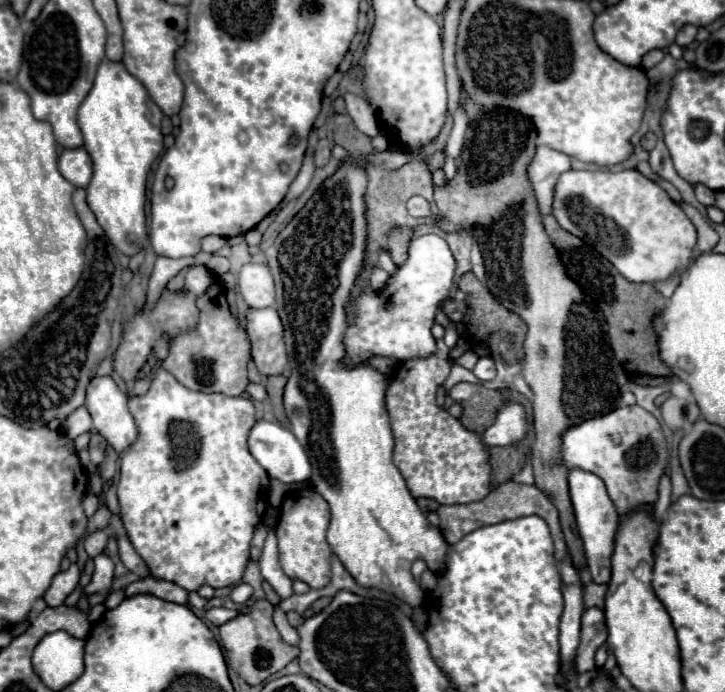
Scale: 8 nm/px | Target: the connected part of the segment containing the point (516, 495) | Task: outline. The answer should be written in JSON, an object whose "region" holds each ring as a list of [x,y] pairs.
{"region":[[[506,482],[502,486],[498,486],[496,490],[492,490],[484,500],[480,502],[470,502],[470,504],[456,504],[456,506],[440,506],[438,508],[438,516],[440,516],[440,530],[444,534],[444,538],[448,540],[448,544],[456,544],[460,542],[466,534],[482,528],[482,526],[490,526],[490,524],[498,524],[504,520],[514,520],[520,516],[528,516],[528,514],[536,514],[540,518],[546,520],[550,532],[552,532],[552,540],[556,546],[556,560],[564,562],[568,556],[568,548],[564,544],[564,536],[558,524],[558,512],[554,508],[554,504],[548,500],[548,496],[544,496],[544,492],[540,492],[536,486],[526,486],[526,484],[516,484],[516,482]]]}

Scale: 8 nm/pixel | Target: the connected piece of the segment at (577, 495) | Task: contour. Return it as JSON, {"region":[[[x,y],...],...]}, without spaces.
{"region":[[[572,468],[568,472],[568,486],[570,486],[570,498],[576,520],[575,529],[584,542],[584,552],[592,580],[598,584],[608,584],[612,576],[612,552],[614,552],[614,538],[618,528],[618,514],[612,506],[612,500],[606,494],[604,482],[596,474],[580,468]]]}

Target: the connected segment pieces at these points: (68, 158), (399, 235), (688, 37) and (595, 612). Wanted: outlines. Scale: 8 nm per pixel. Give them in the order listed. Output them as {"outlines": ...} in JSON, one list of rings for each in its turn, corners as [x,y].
{"outlines":[[[[66,148],[58,160],[60,174],[76,188],[86,188],[92,178],[92,160],[84,148]]],[[[394,228],[388,236],[388,246],[390,246],[390,256],[396,266],[404,264],[406,252],[408,252],[408,240],[412,238],[410,228]]],[[[688,24],[688,26],[684,26],[680,32],[678,32],[678,36],[676,36],[676,44],[678,46],[688,46],[688,44],[692,44],[694,42],[694,38],[696,38],[696,32],[698,32],[698,28],[696,26],[692,26],[692,24]]],[[[588,608],[582,616],[582,636],[576,656],[576,672],[588,672],[594,670],[594,654],[596,650],[606,642],[608,630],[604,620],[604,610],[600,608]]]]}

